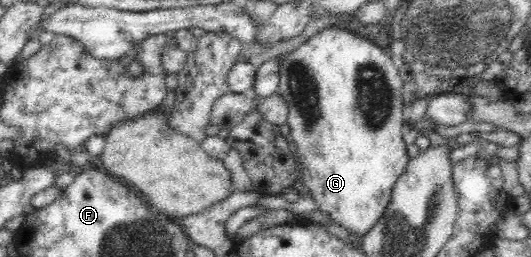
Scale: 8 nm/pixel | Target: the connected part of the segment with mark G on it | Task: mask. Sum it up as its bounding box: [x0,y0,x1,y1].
[275,25,410,236]

